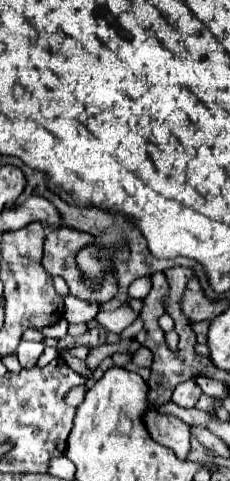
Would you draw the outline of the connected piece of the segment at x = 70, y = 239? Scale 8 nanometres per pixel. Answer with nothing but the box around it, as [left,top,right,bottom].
[43,228,117,302]

